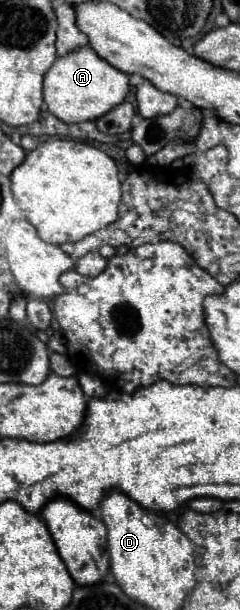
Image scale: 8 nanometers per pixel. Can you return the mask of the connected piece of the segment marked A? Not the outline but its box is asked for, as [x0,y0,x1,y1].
[44,46,130,124]

